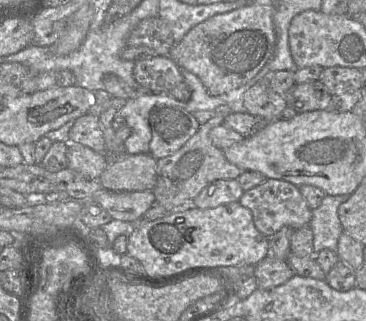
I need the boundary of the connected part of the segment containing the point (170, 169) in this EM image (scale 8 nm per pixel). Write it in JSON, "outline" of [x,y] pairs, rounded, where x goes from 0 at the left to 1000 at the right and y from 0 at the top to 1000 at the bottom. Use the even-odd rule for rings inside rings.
{"outline":[[[626,333],[598,336],[590,358],[546,389],[538,414],[525,424],[484,474],[462,489],[429,495],[426,539],[434,561],[432,583],[421,583],[426,629],[443,639],[459,667],[495,657],[505,642],[546,604],[546,598],[568,583],[579,567],[601,558],[650,558],[664,530],[645,514],[628,508],[609,467],[582,452],[574,433],[574,408],[609,389],[615,364],[628,349]]]}

